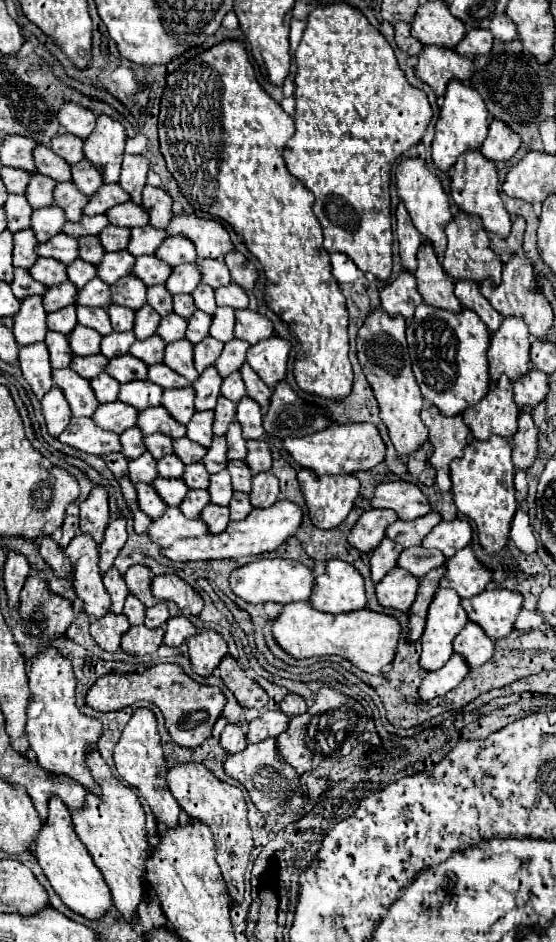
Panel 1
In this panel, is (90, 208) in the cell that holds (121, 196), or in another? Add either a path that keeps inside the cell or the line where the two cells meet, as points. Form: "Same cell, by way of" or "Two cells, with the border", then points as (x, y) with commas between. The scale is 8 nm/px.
Same cell, by way of (107, 193), (101, 207)

